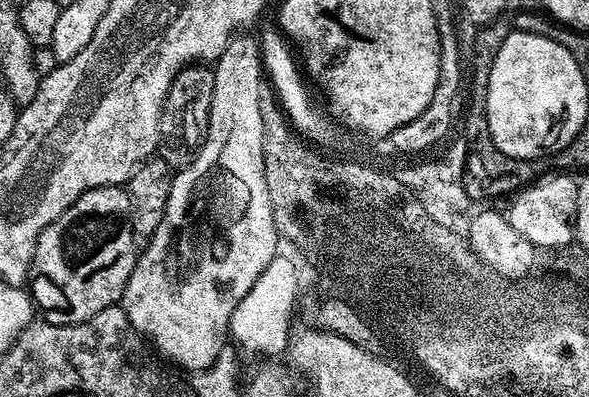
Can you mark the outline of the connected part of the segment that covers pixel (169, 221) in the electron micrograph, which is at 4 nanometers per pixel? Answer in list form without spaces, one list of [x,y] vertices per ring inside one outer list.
[[[239,33],[230,39],[213,64],[214,88],[206,140],[197,155],[183,166],[186,168],[175,174],[164,217],[149,236],[150,244],[141,248],[120,300],[128,321],[152,344],[153,350],[187,373],[208,369],[216,361],[220,349],[227,346],[230,318],[236,305],[244,301],[244,293],[256,285],[256,277],[268,269],[268,261],[277,254],[277,231],[264,167],[262,45],[255,36],[253,39],[246,34],[250,33]]]

